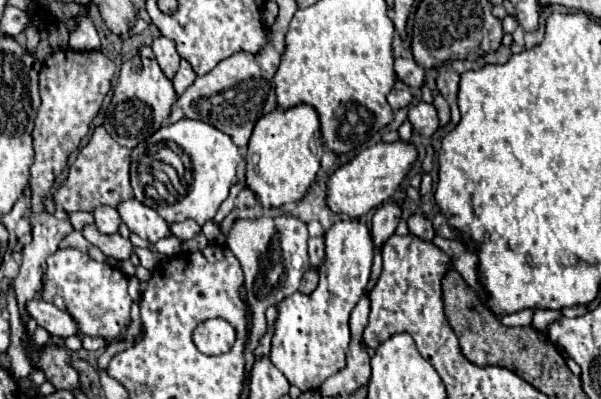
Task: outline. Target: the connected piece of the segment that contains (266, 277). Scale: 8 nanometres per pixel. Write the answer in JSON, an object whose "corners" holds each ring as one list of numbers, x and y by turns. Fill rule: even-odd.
{"corners":[[279,216,279,218,257,218,257,220,237,220,227,234,227,246,239,260,245,276,245,290,249,302,253,306,253,330,251,342,245,354,245,370,251,372,253,366,253,348,259,338,267,332,265,310,279,300,297,292,303,272,309,268,307,256,307,224,295,216]]}

